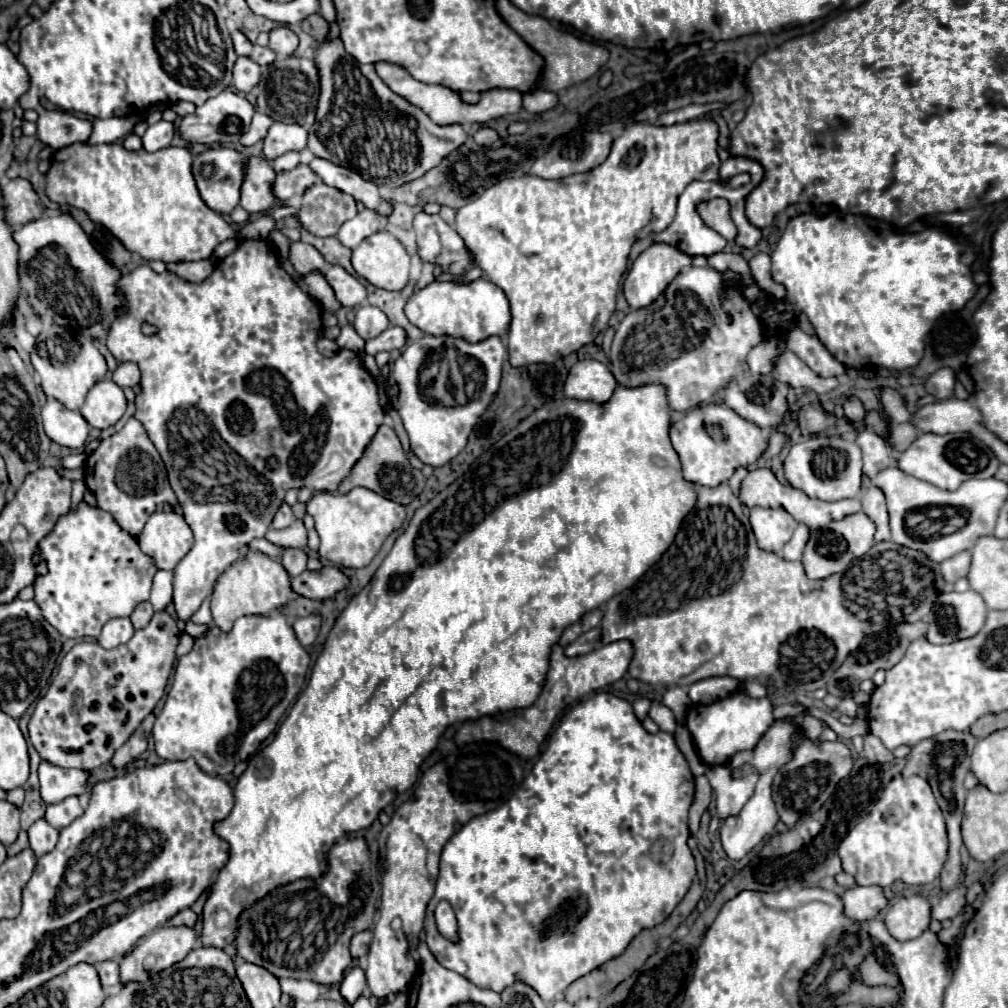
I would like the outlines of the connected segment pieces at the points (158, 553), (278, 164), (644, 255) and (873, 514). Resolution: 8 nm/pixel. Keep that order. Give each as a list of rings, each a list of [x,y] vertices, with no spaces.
[[[161,510],[151,514],[137,540],[143,552],[155,558],[157,568],[173,570],[191,550],[193,532],[181,514],[175,510]]]
[[[291,151],[283,156],[280,156],[276,160],[273,161],[273,169],[275,172],[280,172],[283,170],[293,169],[300,162],[300,154],[299,152]]]
[[[651,244],[645,252],[641,252],[631,270],[627,272],[627,278],[623,282],[623,294],[627,298],[627,304],[633,308],[633,310],[639,310],[639,308],[645,308],[649,306],[651,302],[655,302],[663,290],[671,284],[671,280],[685,268],[685,266],[691,266],[691,256],[679,252],[677,248],[671,248],[669,244]]]
[[[871,486],[861,494],[861,504],[863,512],[875,522],[877,532],[875,532],[875,542],[883,542],[891,538],[889,532],[889,516],[887,516],[887,506],[885,506],[885,496],[879,492],[879,488]]]

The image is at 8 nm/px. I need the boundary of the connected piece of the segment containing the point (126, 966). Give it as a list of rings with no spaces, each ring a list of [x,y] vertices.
[[[161,926],[155,932],[147,934],[143,940],[137,942],[137,946],[133,948],[133,952],[125,954],[121,960],[121,984],[127,982],[145,982],[147,976],[151,974],[159,974],[161,970],[181,962],[191,948],[197,942],[197,932],[193,928],[183,928],[183,926]]]

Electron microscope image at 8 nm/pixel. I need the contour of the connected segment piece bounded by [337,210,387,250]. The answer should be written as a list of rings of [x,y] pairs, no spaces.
[[[363,210],[359,212],[355,218],[347,220],[341,230],[337,232],[337,238],[343,246],[347,248],[355,248],[361,240],[365,240],[367,236],[375,234],[375,232],[381,232],[387,228],[387,218],[379,216],[377,212],[371,212],[371,210]]]

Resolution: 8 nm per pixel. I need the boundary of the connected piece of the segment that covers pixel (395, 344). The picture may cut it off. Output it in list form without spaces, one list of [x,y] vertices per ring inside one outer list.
[[[389,326],[389,328],[383,330],[379,336],[367,340],[365,350],[367,350],[367,354],[375,356],[377,352],[383,352],[383,350],[387,350],[387,352],[391,352],[391,350],[395,350],[395,348],[401,350],[405,344],[407,344],[407,334],[405,334],[405,330],[403,330],[401,326]]]

